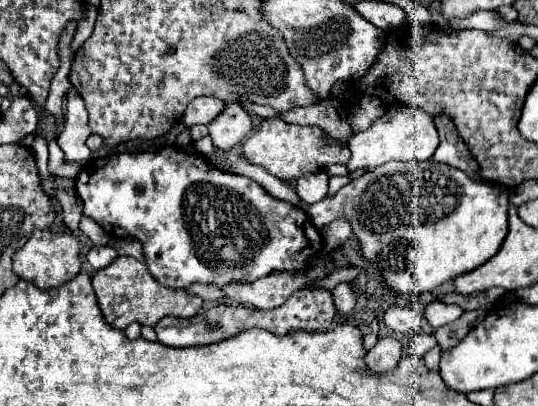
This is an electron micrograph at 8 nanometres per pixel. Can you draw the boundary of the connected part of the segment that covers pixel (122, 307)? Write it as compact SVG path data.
M116 257L108 267L100 269L92 277L92 285L98 297L98 305L102 309L104 321L110 327L126 329L130 323L140 323L154 327L162 317L194 317L202 305L202 299L190 295L182 289L170 289L160 285L148 271L144 263L138 263L134 257Z

